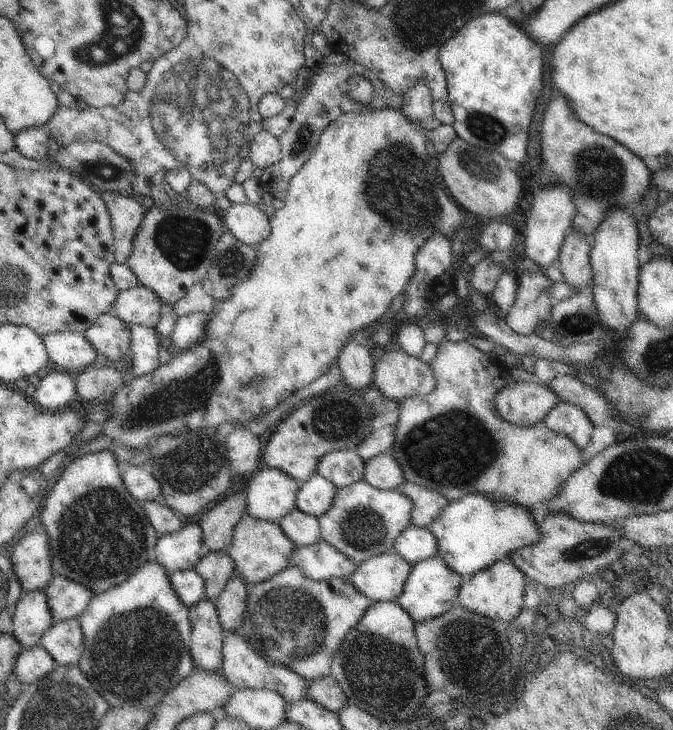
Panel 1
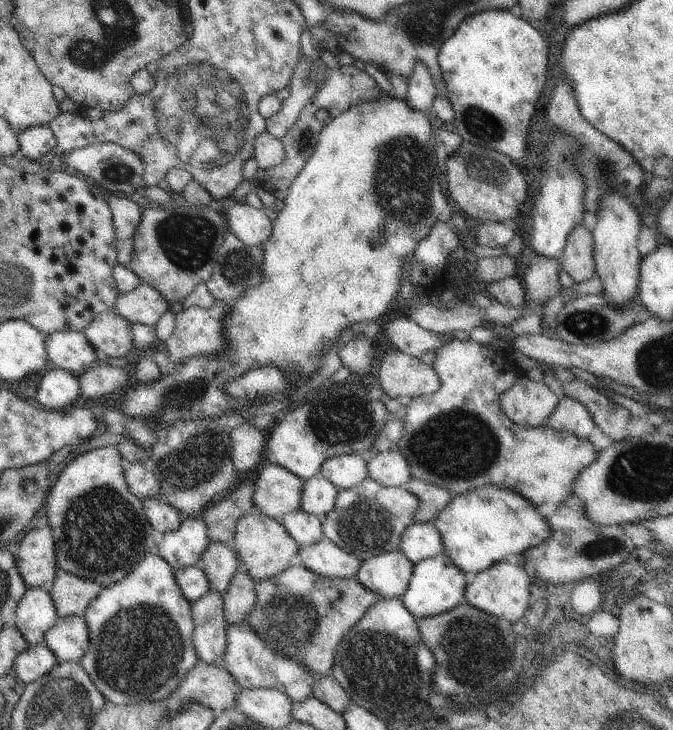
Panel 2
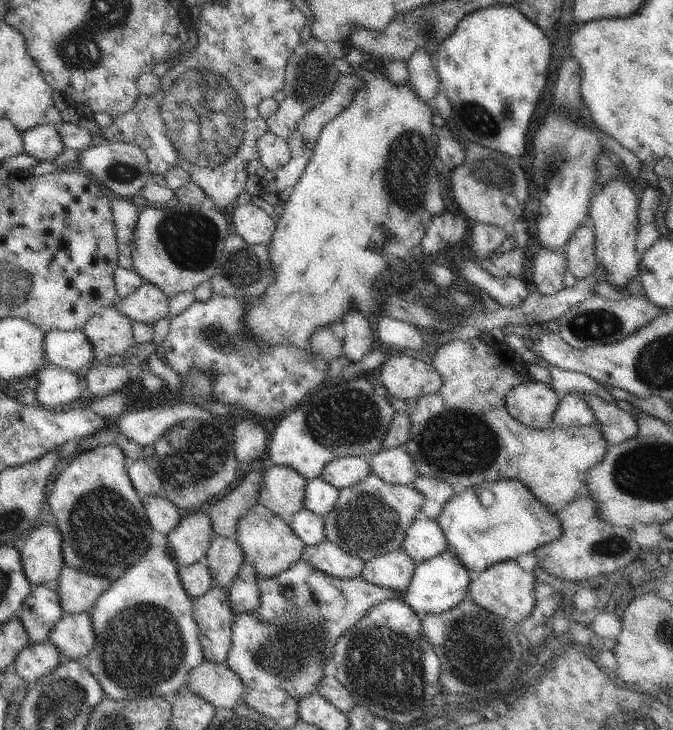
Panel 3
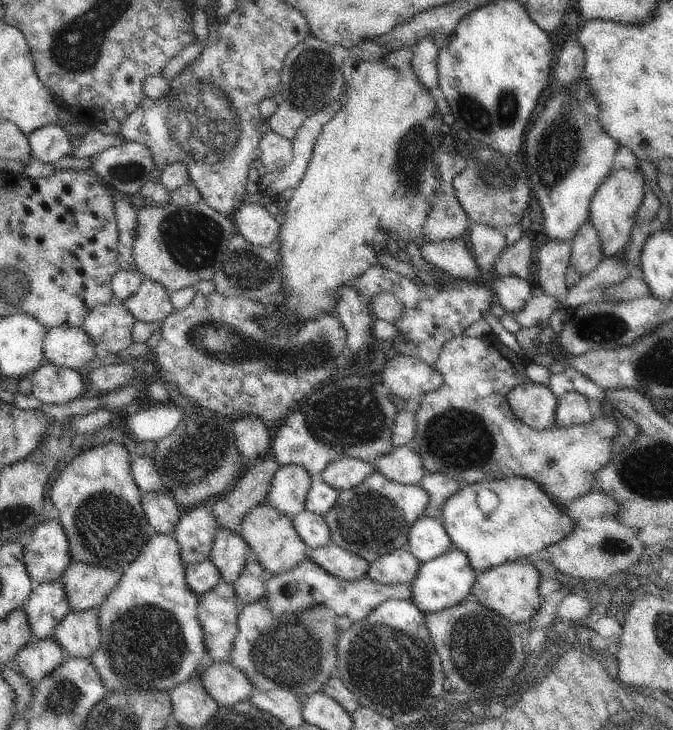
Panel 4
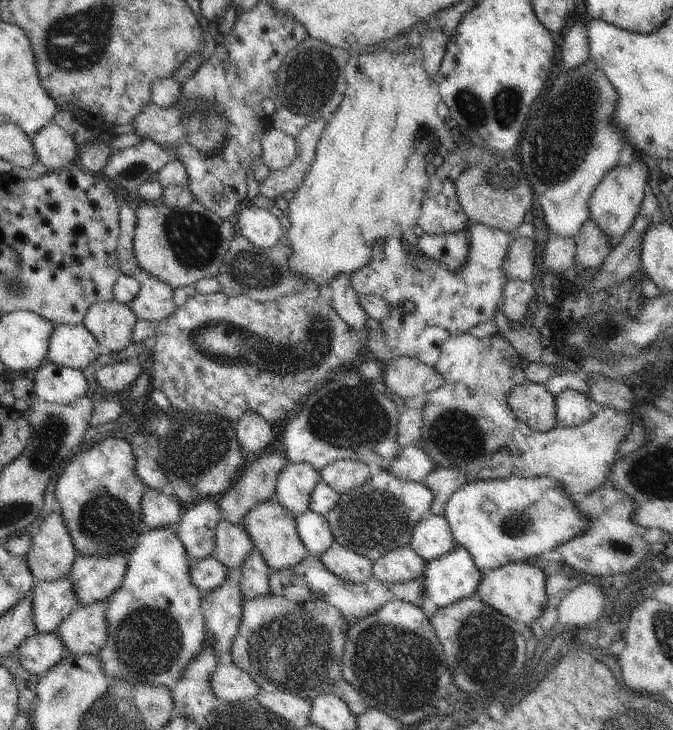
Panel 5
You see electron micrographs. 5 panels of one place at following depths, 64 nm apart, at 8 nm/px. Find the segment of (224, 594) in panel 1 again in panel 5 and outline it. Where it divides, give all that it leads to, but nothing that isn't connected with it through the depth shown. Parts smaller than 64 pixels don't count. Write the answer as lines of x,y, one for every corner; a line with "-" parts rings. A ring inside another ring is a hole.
255,548
241,568
242,577
239,580
239,588
245,601
270,594
269,576
272,570
266,565
266,562

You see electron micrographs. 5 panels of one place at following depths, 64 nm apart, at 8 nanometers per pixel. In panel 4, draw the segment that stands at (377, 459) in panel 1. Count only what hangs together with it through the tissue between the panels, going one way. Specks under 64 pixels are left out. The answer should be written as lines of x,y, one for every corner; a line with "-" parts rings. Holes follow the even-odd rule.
408,445
395,447
390,454
378,458
375,464
377,472
400,484
418,485
426,474
422,456

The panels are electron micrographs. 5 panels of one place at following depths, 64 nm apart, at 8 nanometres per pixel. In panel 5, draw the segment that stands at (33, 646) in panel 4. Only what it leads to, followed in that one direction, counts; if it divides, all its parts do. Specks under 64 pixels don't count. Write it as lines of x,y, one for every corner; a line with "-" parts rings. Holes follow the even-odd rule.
56,633
28,638
15,653
28,677
44,676
66,655
66,648

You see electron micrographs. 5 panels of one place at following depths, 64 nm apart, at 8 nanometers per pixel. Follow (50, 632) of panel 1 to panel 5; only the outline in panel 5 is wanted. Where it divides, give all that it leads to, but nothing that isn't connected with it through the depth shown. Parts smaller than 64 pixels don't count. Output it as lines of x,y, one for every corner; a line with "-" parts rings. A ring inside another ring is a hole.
109,600
80,607
57,629
57,636
70,655
98,655
107,642
105,613

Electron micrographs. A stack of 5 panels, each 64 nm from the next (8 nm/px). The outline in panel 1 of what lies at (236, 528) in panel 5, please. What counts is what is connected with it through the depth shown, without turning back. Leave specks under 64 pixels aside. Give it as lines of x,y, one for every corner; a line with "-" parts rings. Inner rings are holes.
224,549
205,552
195,566
195,570
206,582
203,600
214,601
217,600
222,590
226,588
230,577
236,572
234,560
230,558
228,550

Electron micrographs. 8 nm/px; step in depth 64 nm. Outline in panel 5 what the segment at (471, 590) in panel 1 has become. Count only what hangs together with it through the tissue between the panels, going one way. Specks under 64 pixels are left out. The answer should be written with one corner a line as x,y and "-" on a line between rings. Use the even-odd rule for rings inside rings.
509,563
482,576
475,596
514,623
530,626
541,617
547,606
546,580
547,577
540,568
526,563

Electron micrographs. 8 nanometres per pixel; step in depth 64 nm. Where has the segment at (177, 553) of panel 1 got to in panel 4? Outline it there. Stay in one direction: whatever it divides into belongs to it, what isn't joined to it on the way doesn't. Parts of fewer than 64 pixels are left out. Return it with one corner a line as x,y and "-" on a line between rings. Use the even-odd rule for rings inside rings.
205,503
183,511
173,534
180,544
184,566
209,558
219,527
214,510

